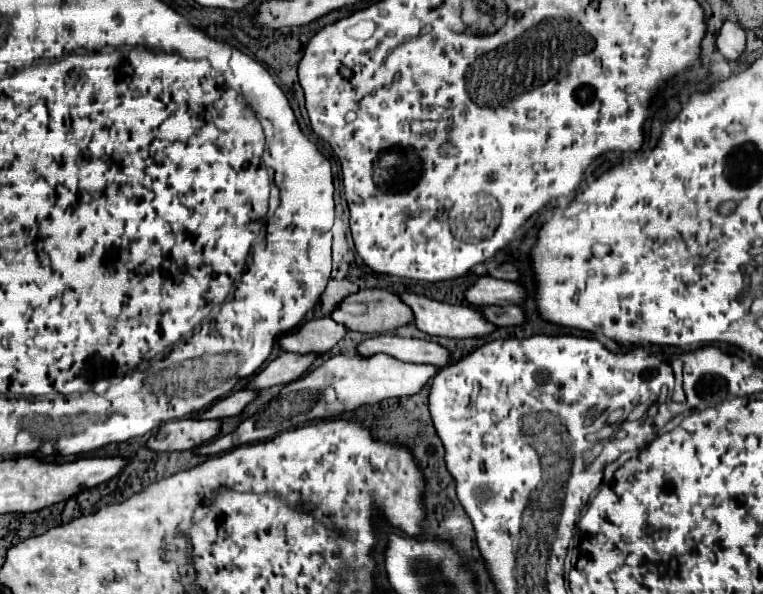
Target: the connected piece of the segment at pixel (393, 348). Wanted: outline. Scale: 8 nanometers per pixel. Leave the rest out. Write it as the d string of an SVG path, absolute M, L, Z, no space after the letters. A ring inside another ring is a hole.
M382 334L370 340L364 340L354 350L362 358L370 358L374 354L388 354L402 362L414 364L432 364L442 368L450 360L450 352L430 340L414 340L414 338L400 338L396 334Z

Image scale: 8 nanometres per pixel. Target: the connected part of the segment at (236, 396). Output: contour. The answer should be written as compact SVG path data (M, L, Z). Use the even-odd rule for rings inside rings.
M244 388L234 390L230 396L214 402L206 412L196 414L192 418L194 420L218 420L218 418L224 418L224 416L236 416L254 398L256 398L256 392L252 392L252 390L244 390Z

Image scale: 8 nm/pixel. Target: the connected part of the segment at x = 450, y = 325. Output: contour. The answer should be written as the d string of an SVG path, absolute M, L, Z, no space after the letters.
M402 292L400 300L412 308L416 328L430 336L474 338L488 336L496 330L494 324L482 318L482 314L464 304L446 304L410 292Z

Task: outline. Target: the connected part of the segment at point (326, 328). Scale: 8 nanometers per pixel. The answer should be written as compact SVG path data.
M316 318L304 322L296 332L280 336L280 348L296 354L324 354L332 350L348 330L332 318Z

